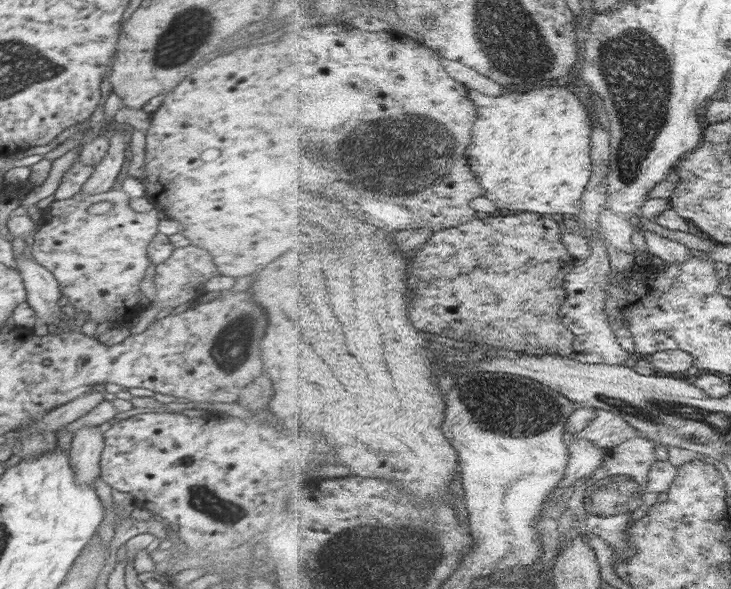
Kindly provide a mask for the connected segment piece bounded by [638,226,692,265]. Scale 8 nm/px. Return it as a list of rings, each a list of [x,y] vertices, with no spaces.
[[[638,226],[638,228],[642,230],[649,253],[659,256],[663,261],[671,265],[683,264],[683,262],[687,262],[690,259],[692,250],[680,243],[680,241],[674,241],[674,238],[661,236],[641,226]]]

